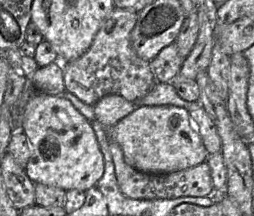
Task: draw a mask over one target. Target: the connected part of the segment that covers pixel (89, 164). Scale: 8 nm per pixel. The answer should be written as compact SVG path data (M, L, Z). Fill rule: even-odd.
M36 93L23 114L23 132L31 143L31 157L25 171L33 183L68 190L97 186L104 174L104 157L89 120L62 96Z

